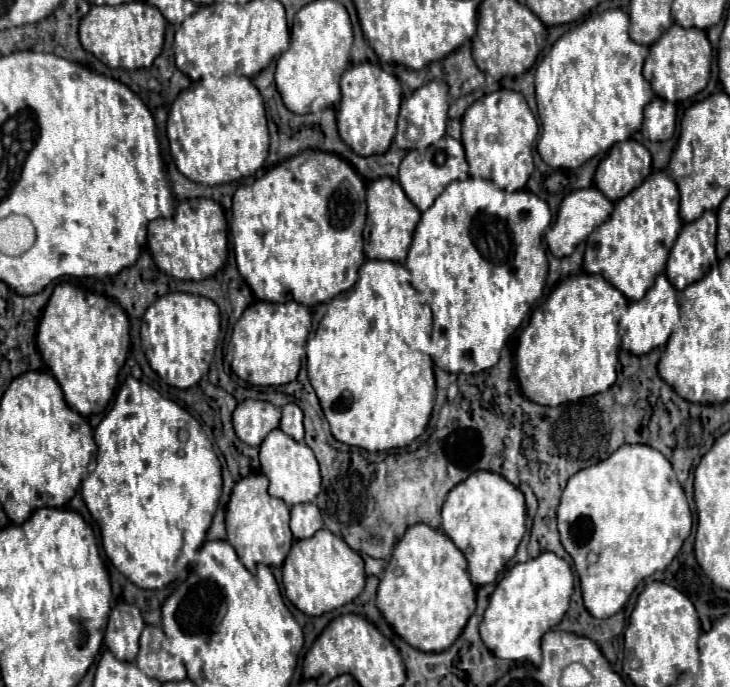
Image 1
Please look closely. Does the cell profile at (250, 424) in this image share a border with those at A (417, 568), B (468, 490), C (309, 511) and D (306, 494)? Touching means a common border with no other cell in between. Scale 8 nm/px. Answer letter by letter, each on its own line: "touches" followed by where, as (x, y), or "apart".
A: apart
B: apart
C: apart
D: touches (267, 435)

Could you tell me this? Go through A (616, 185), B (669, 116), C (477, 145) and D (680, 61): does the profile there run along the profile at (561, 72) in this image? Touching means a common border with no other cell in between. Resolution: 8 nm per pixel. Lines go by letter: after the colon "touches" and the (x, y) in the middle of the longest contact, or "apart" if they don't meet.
A: touches (614, 144)
B: touches (644, 111)
C: touches (538, 133)
D: touches (645, 77)

